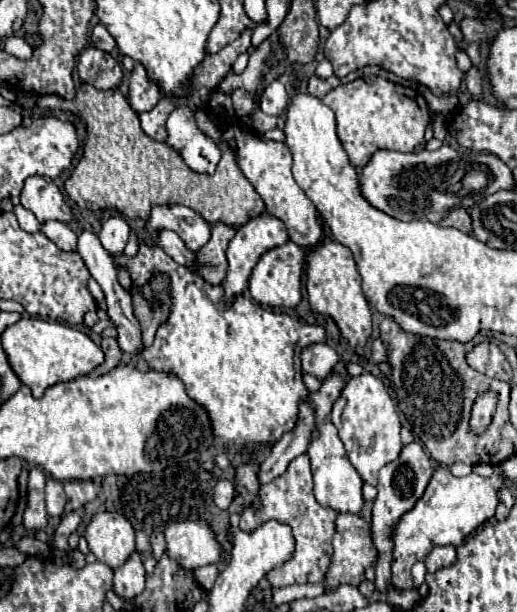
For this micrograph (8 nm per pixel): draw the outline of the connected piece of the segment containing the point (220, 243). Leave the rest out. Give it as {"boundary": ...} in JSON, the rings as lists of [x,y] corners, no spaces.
{"boundary":[[[223,223],[213,225],[211,239],[207,241],[205,247],[201,247],[197,251],[195,263],[191,263],[189,269],[195,271],[197,275],[201,275],[203,279],[207,279],[207,283],[221,285],[221,281],[225,279],[225,269],[227,269],[225,251],[227,251],[227,245],[233,239],[233,235],[235,235],[233,227],[227,227]]]}

